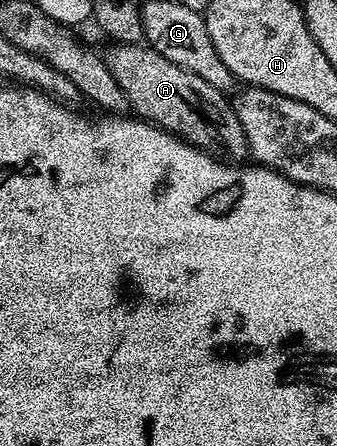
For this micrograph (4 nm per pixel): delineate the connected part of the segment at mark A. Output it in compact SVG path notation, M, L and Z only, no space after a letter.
M127 42L110 47L103 54L107 68L123 88L130 107L138 115L144 116L154 126L170 130L184 142L208 150L214 156L241 160L244 159L241 157L250 153L243 124L239 124L239 116L235 116L230 99L222 91L207 84L203 76L195 76L195 72L179 68L179 64L167 60L167 56L148 44Z

